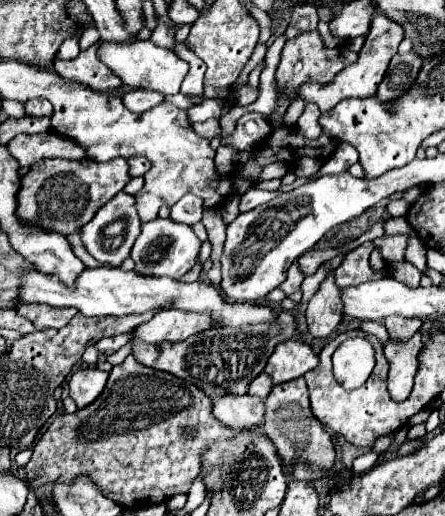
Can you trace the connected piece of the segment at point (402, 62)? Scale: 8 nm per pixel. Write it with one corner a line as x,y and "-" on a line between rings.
414,51
406,55
394,55
386,71
386,79
382,79
376,97
380,101
388,101
388,99
396,99
404,95
414,83
420,67
422,67
422,59

